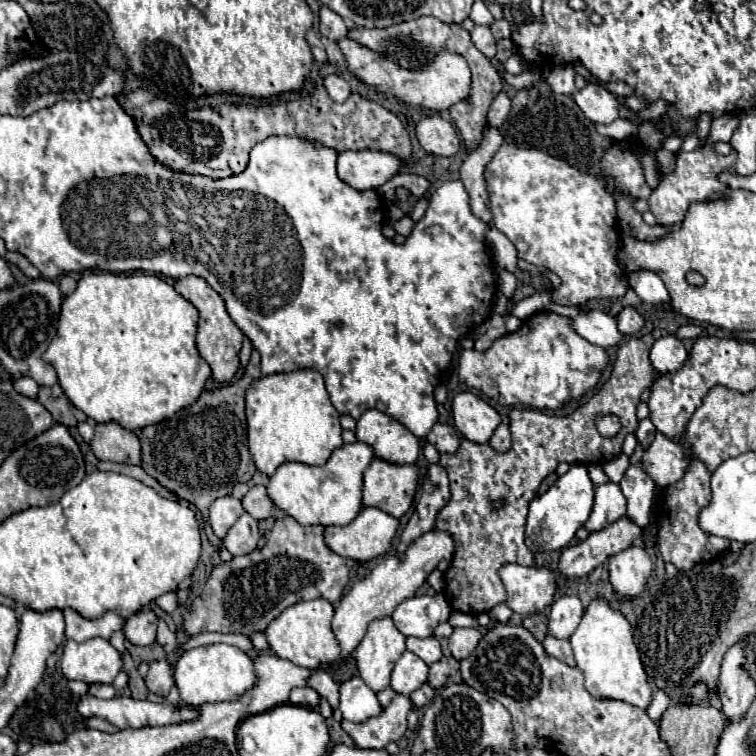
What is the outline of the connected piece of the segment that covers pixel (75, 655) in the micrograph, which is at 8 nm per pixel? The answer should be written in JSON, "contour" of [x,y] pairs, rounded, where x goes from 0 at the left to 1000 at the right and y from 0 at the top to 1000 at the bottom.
{"contour":[[[134,843],[118,845],[112,851],[89,848],[81,869],[81,888],[91,901],[123,903],[149,903],[152,893],[160,888],[160,869],[149,853]]]}

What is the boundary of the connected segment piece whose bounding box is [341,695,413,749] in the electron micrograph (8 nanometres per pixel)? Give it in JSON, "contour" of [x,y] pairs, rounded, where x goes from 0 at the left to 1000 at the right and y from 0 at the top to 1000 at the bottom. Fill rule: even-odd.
{"contour":[[[522,919],[515,935],[501,948],[491,948],[483,956],[451,954],[451,962],[467,975],[472,988],[480,991],[509,991],[512,983],[528,980],[538,967],[538,943],[546,938],[544,925]]]}

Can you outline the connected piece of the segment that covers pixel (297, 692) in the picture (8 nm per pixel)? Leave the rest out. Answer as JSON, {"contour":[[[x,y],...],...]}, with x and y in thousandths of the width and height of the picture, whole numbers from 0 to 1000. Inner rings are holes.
{"contour":[[[396,909],[396,911],[388,911],[388,914],[385,914],[382,927],[385,927],[388,933],[396,933],[396,935],[417,938],[417,935],[419,935],[419,927],[422,927],[422,919],[419,919],[419,914],[411,911],[411,909]]]}

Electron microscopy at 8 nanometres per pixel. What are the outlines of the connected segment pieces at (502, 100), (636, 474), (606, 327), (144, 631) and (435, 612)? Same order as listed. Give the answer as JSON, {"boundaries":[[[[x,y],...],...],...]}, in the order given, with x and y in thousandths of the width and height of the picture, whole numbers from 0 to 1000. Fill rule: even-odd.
{"boundaries":[[[[663,120],[663,123],[655,128],[655,134],[649,136],[649,142],[647,142],[644,157],[647,157],[647,165],[649,165],[649,168],[660,168],[660,165],[668,160],[668,155],[673,152],[673,139],[676,139],[676,131],[671,128],[671,123]]],[[[848,612],[835,615],[819,639],[827,660],[829,660],[829,684],[853,700],[858,694],[858,676],[864,665],[864,647],[866,639],[861,631],[848,620]]],[[[771,411],[761,419],[753,422],[755,433],[761,435],[761,440],[766,440],[766,446],[776,448],[784,456],[792,456],[798,462],[816,456],[821,451],[821,440],[816,435],[816,422],[803,417],[800,411]]],[[[200,808],[179,811],[168,819],[163,829],[165,848],[176,853],[202,853],[205,851],[205,832],[208,832],[208,813]]],[[[557,787],[557,790],[544,790],[533,798],[525,800],[520,808],[517,819],[522,821],[522,829],[536,840],[536,843],[570,843],[573,832],[591,821],[597,811],[594,798],[589,795],[586,787]]]]}

